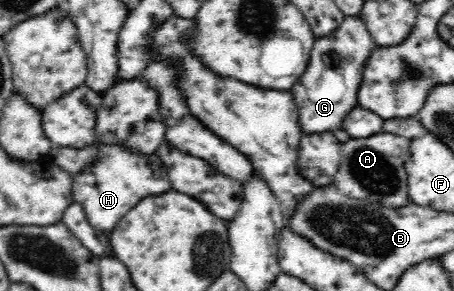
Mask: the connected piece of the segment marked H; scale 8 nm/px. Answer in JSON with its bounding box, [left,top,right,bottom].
[73,144,172,231]

